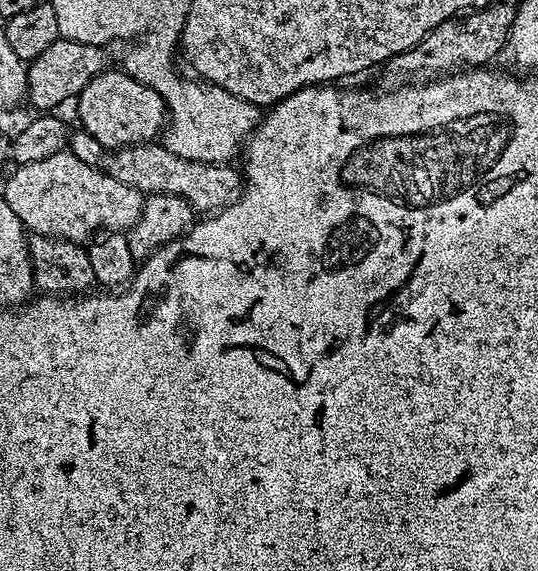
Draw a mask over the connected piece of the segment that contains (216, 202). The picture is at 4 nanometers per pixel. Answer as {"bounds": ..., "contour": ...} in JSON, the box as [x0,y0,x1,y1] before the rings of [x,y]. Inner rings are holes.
{"bounds":[105,140,241,212],"contour":[[[152,140],[118,147],[106,155],[105,170],[121,184],[137,188],[140,194],[176,194],[183,197],[195,212],[219,212],[236,197],[241,186],[241,174],[234,165],[218,162],[194,162],[181,156],[173,156],[169,148]],[[203,210],[203,211],[200,211]]]}

